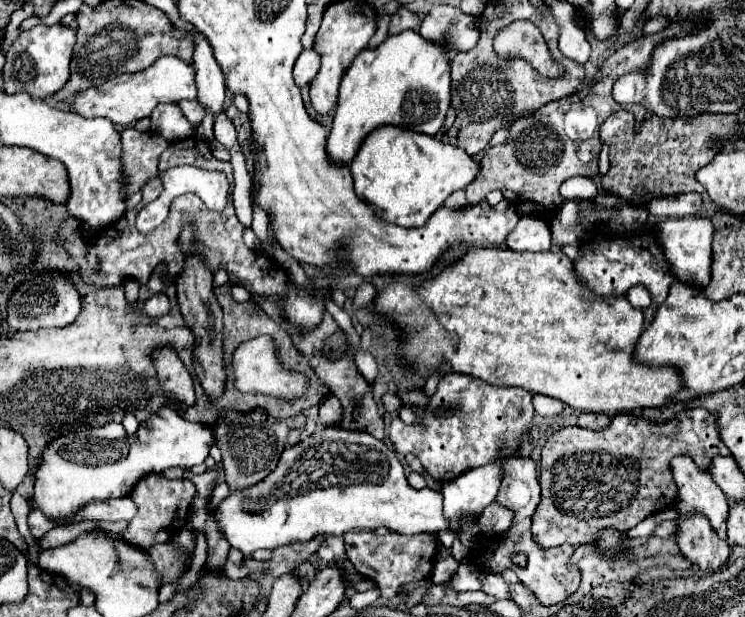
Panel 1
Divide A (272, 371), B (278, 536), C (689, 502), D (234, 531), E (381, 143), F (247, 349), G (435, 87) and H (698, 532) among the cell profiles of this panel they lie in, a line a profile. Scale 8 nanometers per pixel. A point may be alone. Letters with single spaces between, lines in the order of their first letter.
A F
B D
C
E
G
H

